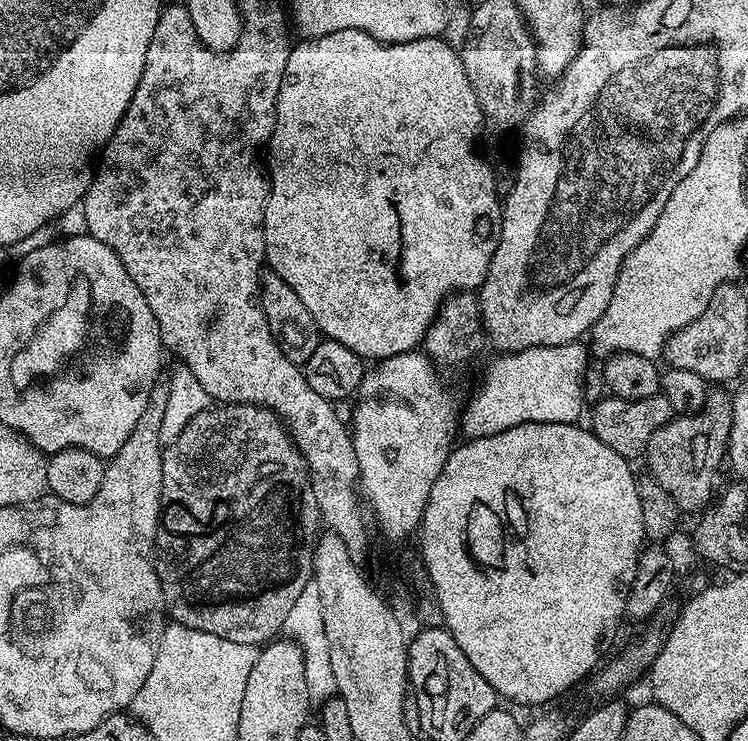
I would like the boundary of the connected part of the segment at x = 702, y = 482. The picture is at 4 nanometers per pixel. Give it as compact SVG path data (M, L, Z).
M709 391L708 401L697 412L680 414L658 429L650 438L646 461L651 479L656 480L681 513L704 512L713 503L712 487L720 472L720 463L729 455L732 426L732 397L728 392Z

